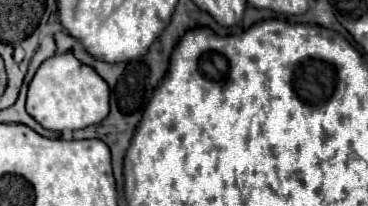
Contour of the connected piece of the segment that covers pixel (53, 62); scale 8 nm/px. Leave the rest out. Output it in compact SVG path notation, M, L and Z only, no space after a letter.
M66 52L54 54L38 68L28 86L26 112L46 130L54 132L80 130L92 124L100 124L108 116L110 110L108 100L110 90L106 82L90 66L80 64L70 52Z

